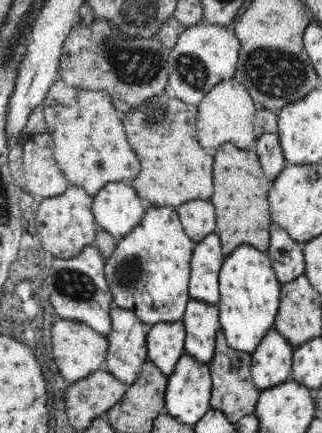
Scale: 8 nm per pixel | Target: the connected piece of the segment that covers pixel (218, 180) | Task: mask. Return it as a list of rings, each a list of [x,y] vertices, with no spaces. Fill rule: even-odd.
[[[226,143],[213,152],[213,195],[211,202],[218,216],[216,233],[220,237],[223,253],[227,256],[242,245],[250,245],[262,252],[270,246],[270,205],[268,200],[271,183],[262,170],[257,152]]]

